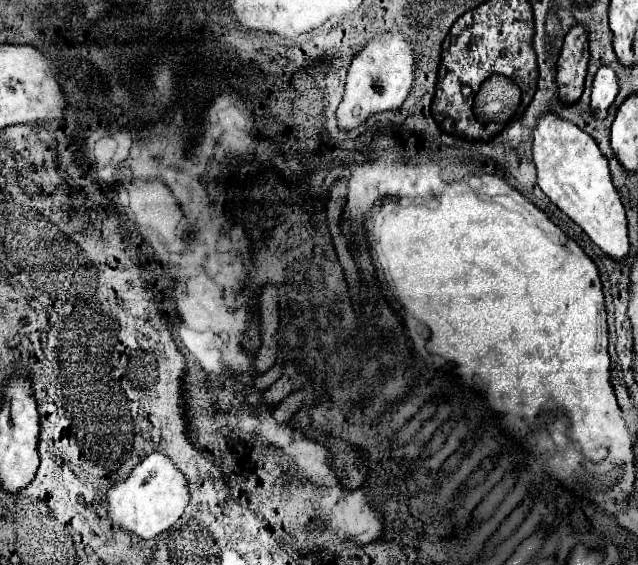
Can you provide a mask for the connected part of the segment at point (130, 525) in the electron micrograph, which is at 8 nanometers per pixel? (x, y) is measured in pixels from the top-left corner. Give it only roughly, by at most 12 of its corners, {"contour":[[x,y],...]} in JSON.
{"contour":[[152,453],[108,487],[108,519],[140,539],[170,529],[188,481]]}

